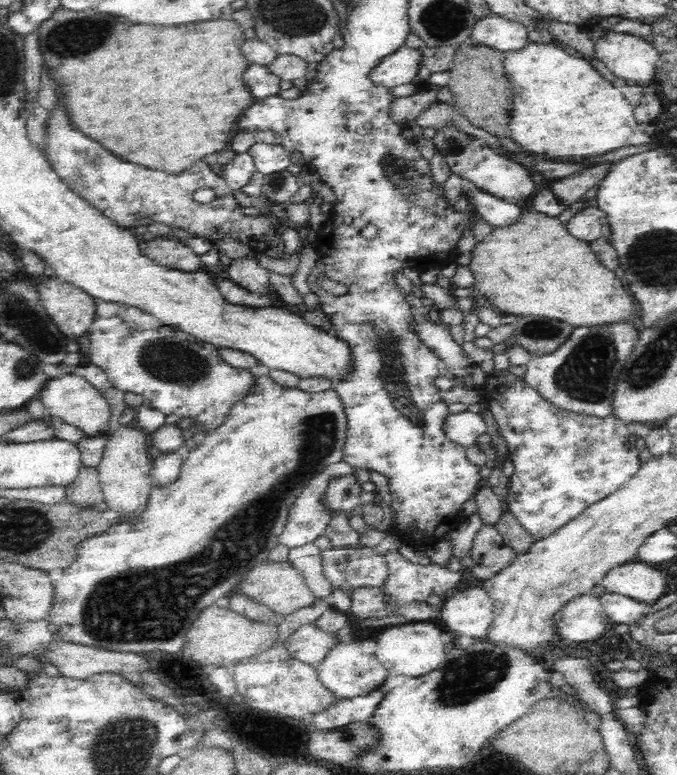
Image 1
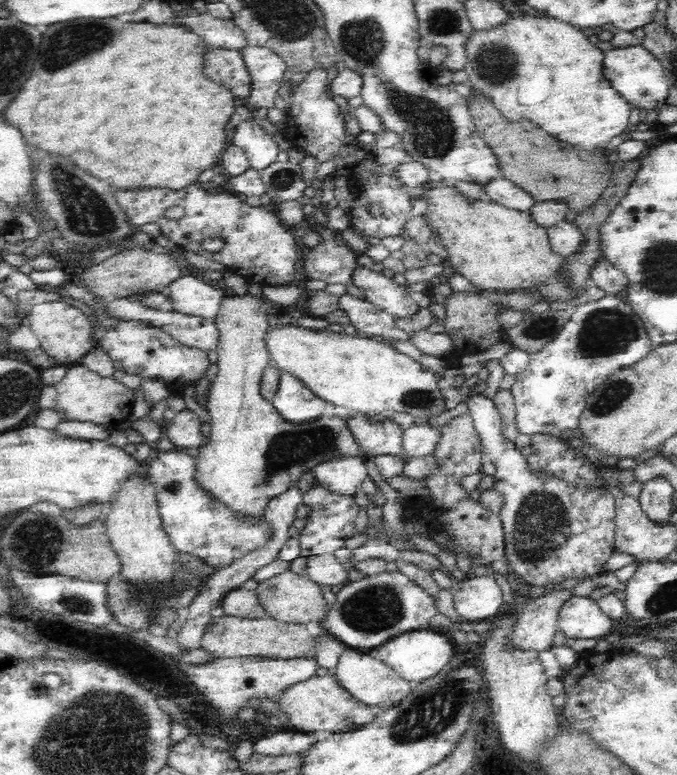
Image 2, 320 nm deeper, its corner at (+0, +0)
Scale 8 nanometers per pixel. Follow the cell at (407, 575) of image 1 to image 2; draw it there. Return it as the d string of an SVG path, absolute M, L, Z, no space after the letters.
M386 569L372 576L355 576L336 596L336 602L320 624L332 636L344 641L347 647L364 652L402 632L420 630L418 626L426 628L428 620L439 613L437 598L398 570L390 572Z

